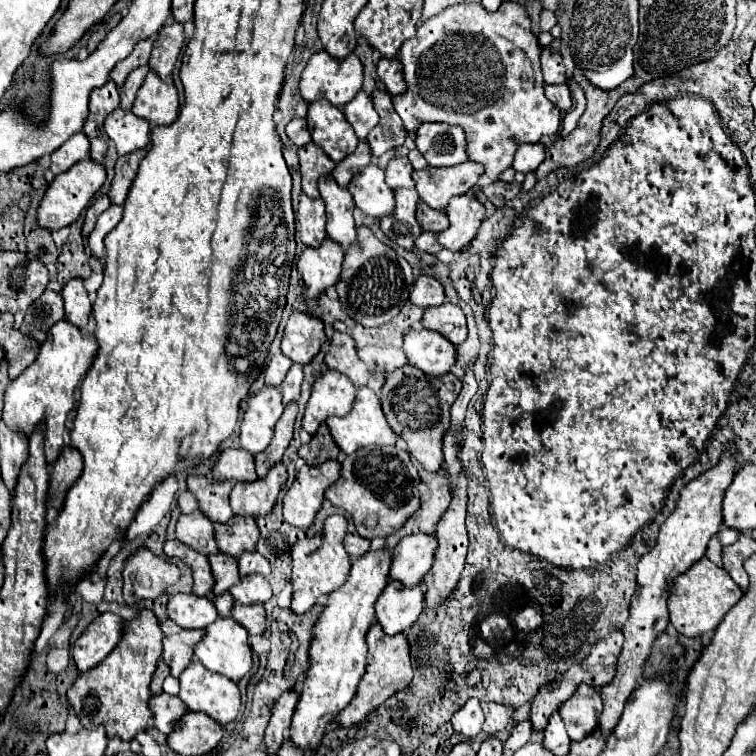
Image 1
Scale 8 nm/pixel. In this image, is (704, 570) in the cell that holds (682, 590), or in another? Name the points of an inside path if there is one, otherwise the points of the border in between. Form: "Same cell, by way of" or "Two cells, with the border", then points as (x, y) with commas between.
Same cell, by way of (694, 580)

